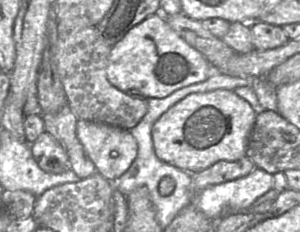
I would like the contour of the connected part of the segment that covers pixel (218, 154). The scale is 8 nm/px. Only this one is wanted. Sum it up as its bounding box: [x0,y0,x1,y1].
[152,89,257,174]

